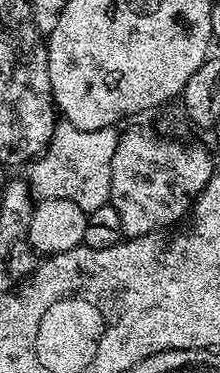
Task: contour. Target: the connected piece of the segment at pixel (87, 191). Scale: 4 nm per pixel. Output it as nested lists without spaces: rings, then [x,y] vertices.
[[[61,120],[45,151],[28,163],[27,181],[38,199],[71,200],[86,212],[103,208],[110,201],[111,164],[115,154],[118,131],[114,127],[84,130]]]

